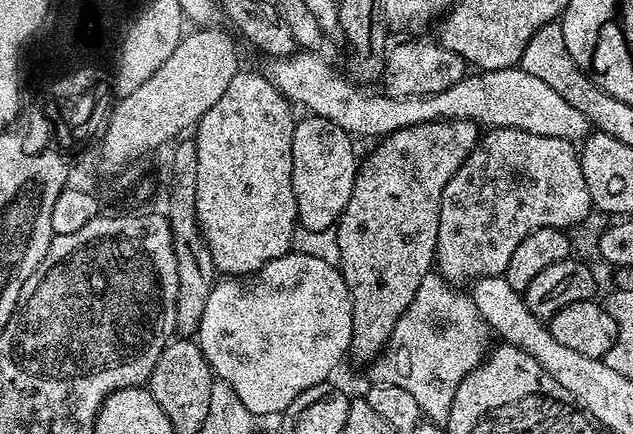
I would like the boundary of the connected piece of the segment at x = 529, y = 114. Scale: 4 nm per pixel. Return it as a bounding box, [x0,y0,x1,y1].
[267,52,591,140]

